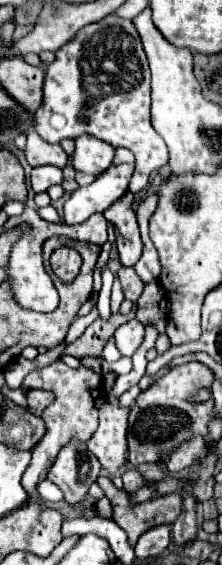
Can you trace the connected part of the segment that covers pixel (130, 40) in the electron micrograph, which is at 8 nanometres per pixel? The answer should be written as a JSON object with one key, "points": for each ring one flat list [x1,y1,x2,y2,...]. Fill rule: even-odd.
{"points":[[105,16,81,28,69,44,57,50,57,60,49,64,45,74,43,102,35,112,33,128,51,144,87,132,111,142,115,148,129,148,135,154,135,174,128,190,135,195,147,187,149,174,169,160,165,142,155,142,149,110,151,74,139,34,131,20]]}

